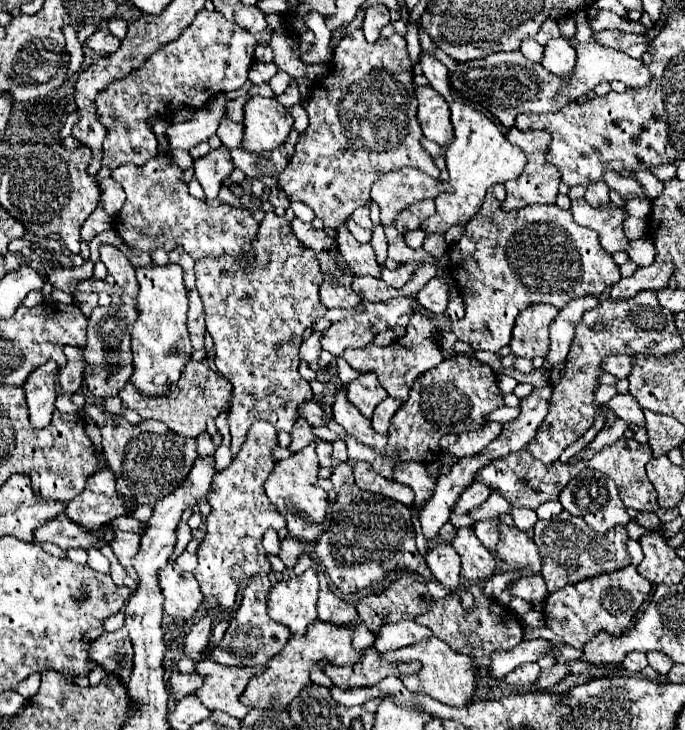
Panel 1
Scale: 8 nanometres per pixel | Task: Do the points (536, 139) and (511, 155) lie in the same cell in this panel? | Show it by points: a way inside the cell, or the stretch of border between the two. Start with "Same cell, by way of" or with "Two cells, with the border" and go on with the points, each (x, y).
Two cells, with the border (505, 134), (507, 140), (517, 144), (527, 155), (527, 165), (523, 173), (518, 178), (505, 183)

